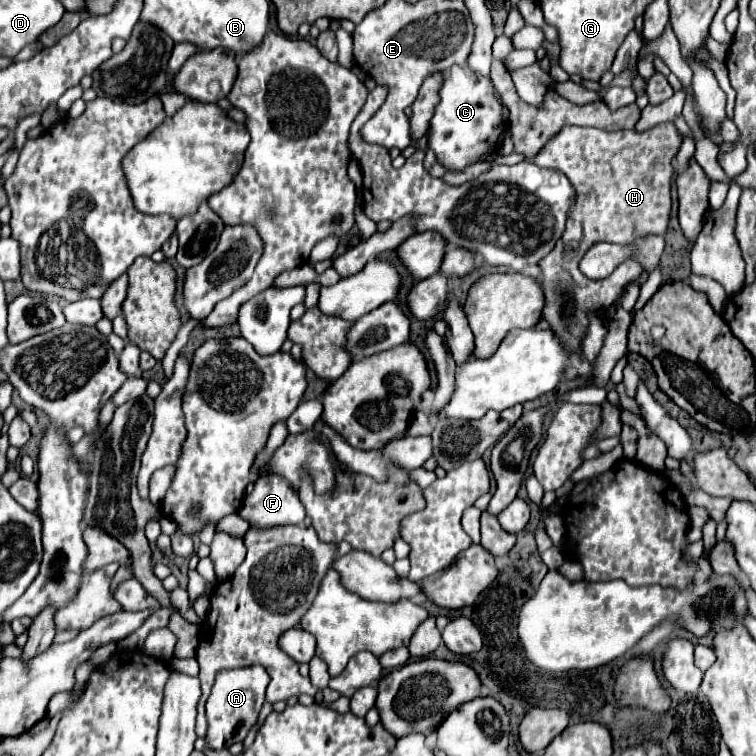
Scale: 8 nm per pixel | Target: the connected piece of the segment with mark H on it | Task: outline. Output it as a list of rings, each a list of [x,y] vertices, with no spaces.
[[[670,122],[644,132],[606,132],[598,128],[564,126],[560,134],[554,136],[534,158],[534,164],[542,168],[564,172],[576,192],[562,238],[556,242],[554,250],[540,260],[540,268],[544,272],[542,288],[546,296],[544,318],[570,352],[580,352],[580,340],[584,336],[584,328],[588,328],[588,312],[606,312],[614,304],[618,292],[642,274],[642,264],[628,258],[610,276],[592,280],[578,268],[582,256],[596,242],[626,246],[640,236],[666,234],[672,208],[672,160],[680,146],[682,134]]]

